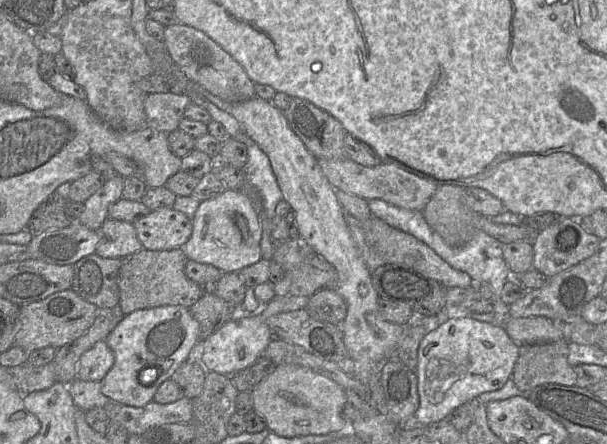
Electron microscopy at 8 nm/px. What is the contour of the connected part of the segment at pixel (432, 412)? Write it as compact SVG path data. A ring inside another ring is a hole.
M451 315L428 331L418 347L419 407L414 415L415 423L428 426L478 395L501 389L511 378L518 355L519 345L504 328L467 315Z

